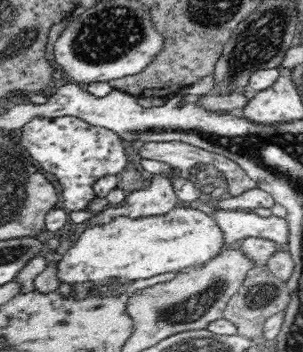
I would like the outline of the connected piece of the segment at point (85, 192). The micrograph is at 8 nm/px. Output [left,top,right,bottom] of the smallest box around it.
[19,114,129,211]

